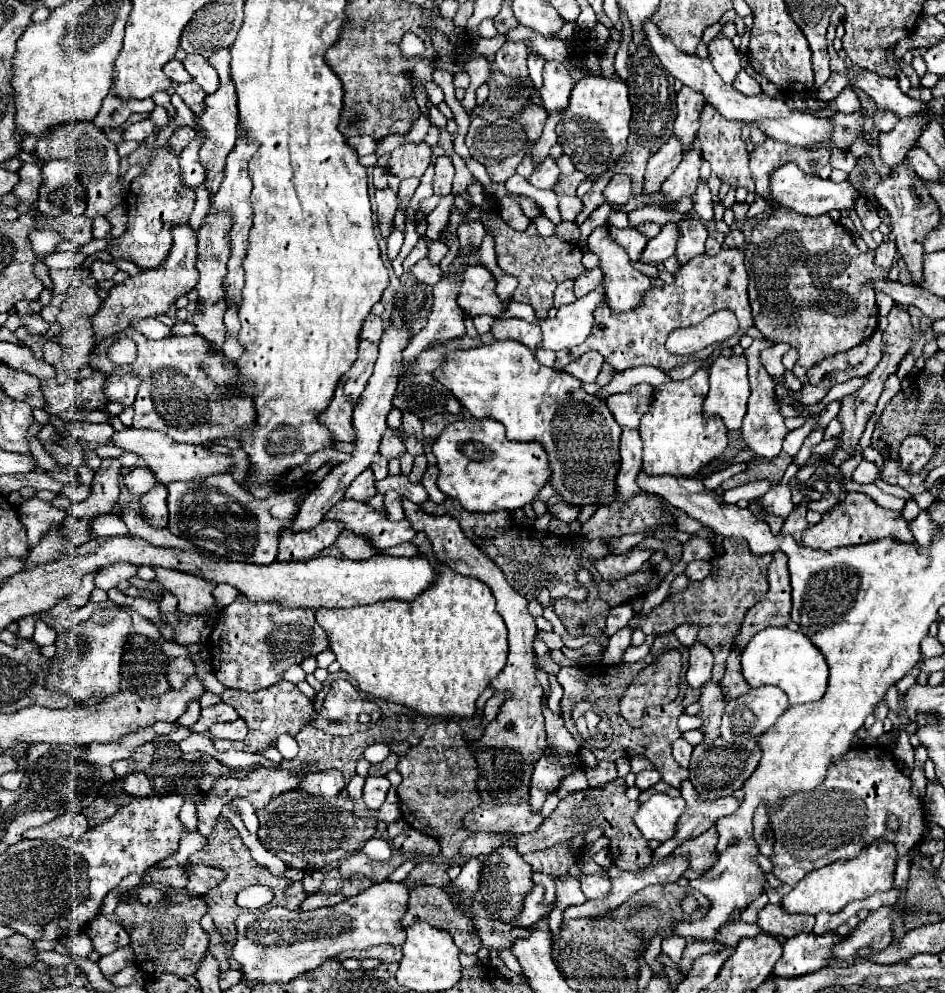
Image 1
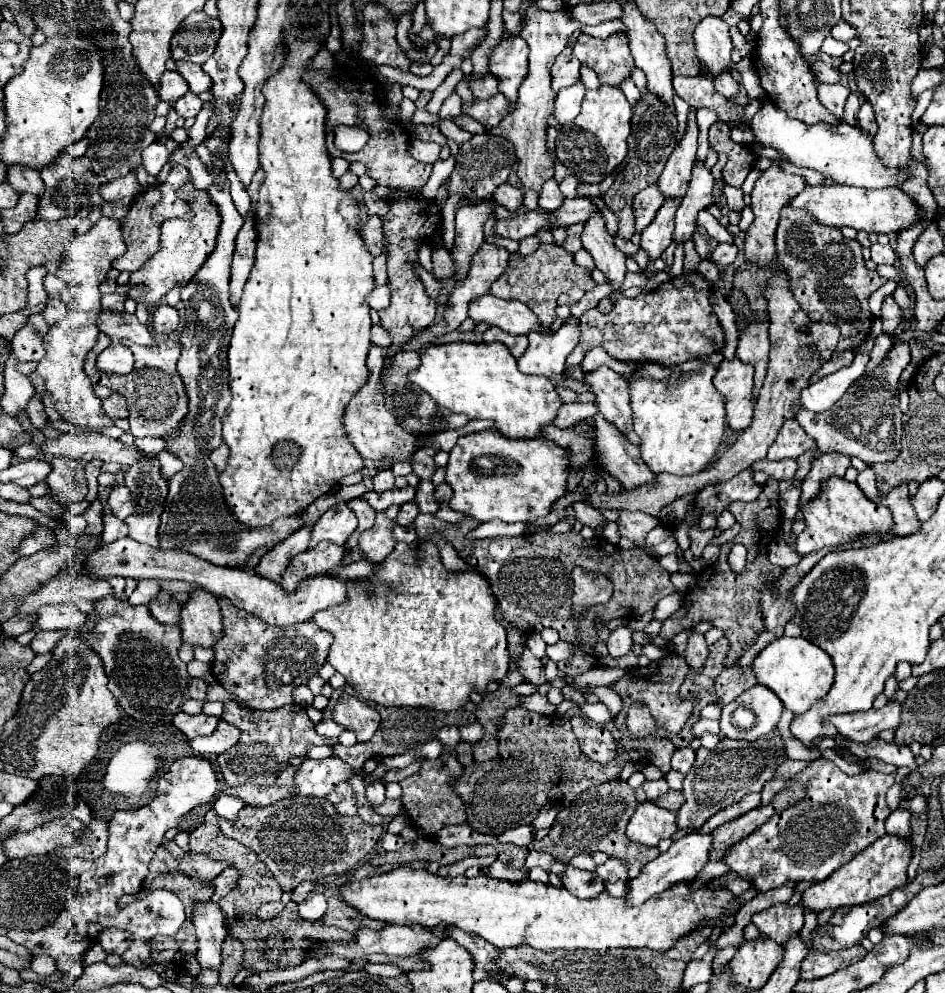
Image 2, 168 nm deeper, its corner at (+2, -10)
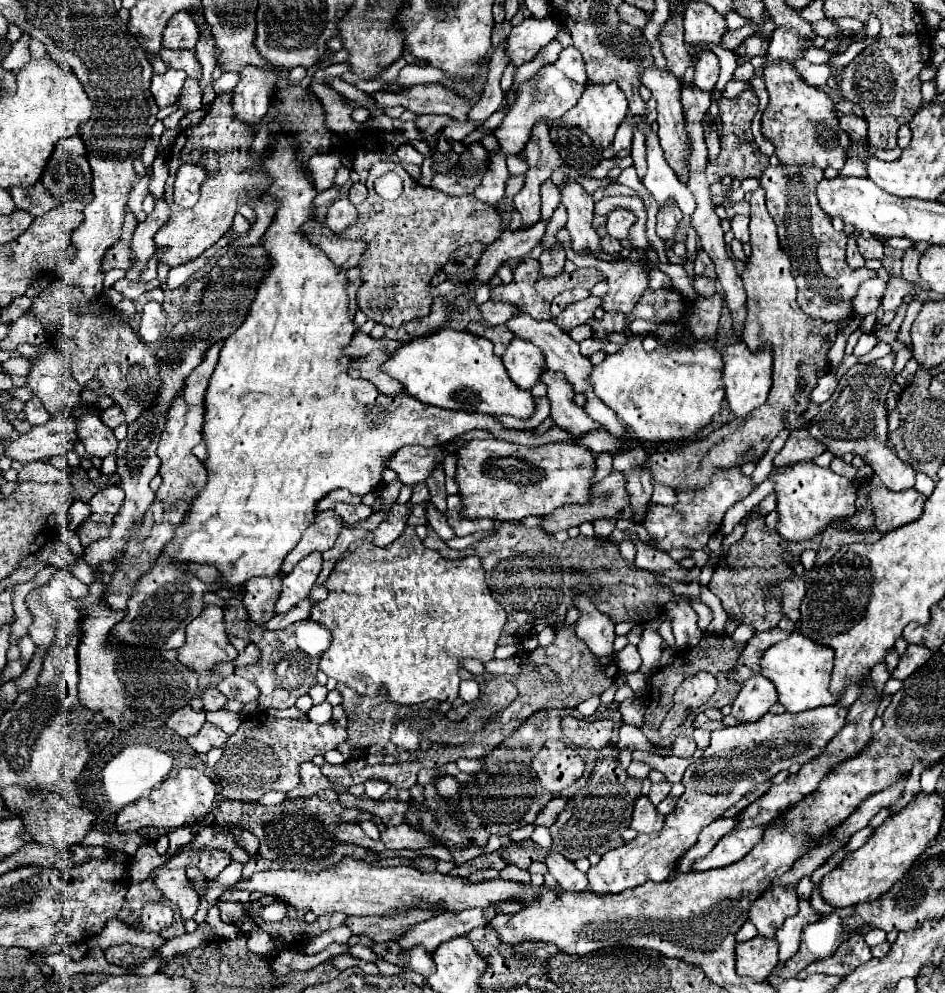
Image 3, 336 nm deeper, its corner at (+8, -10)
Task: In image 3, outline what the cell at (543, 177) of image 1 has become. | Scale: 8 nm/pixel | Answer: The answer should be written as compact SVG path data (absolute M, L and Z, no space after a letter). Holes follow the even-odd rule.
M546 181L540 187L540 195L542 195L542 219L548 221L560 203L560 191L554 187L552 181Z

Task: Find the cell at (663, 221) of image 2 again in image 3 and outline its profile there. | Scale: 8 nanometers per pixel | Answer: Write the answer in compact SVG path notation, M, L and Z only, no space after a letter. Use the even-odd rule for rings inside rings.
M565 227L557 232L556 239L564 245L567 259L570 259L578 267L596 267L608 279L610 291L608 291L608 295L604 297L604 303L602 303L604 311L624 311L624 313L628 313L630 307L634 307L638 303L638 299L642 297L642 293L648 289L650 277L648 277L648 271L646 271L646 255L652 249L652 245L644 247L642 251L630 251L630 255L622 261L608 263L608 261L602 261L602 259L594 259L594 257L574 253L571 247L571 237Z

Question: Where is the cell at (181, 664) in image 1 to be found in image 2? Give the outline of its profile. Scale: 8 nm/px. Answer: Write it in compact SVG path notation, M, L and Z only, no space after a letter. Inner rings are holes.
M190 679L190 697L198 699L198 701L206 701L206 691L208 691L208 683L202 679Z

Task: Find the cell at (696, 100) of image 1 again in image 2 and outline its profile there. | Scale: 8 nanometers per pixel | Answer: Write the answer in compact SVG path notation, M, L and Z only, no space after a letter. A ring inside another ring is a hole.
M692 111L688 117L688 129L670 155L660 179L658 187L660 193L666 199L682 199L686 185L688 185L688 175L692 169L692 163L696 159L696 147L698 147L698 125L696 125L696 113Z

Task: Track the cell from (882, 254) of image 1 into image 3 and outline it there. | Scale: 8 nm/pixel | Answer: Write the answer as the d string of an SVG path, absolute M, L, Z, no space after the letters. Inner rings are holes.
M858 237L856 243L858 243L858 251L860 251L860 255L864 259L880 259L882 261L882 257L884 257L884 245L876 237L872 237L872 239Z

